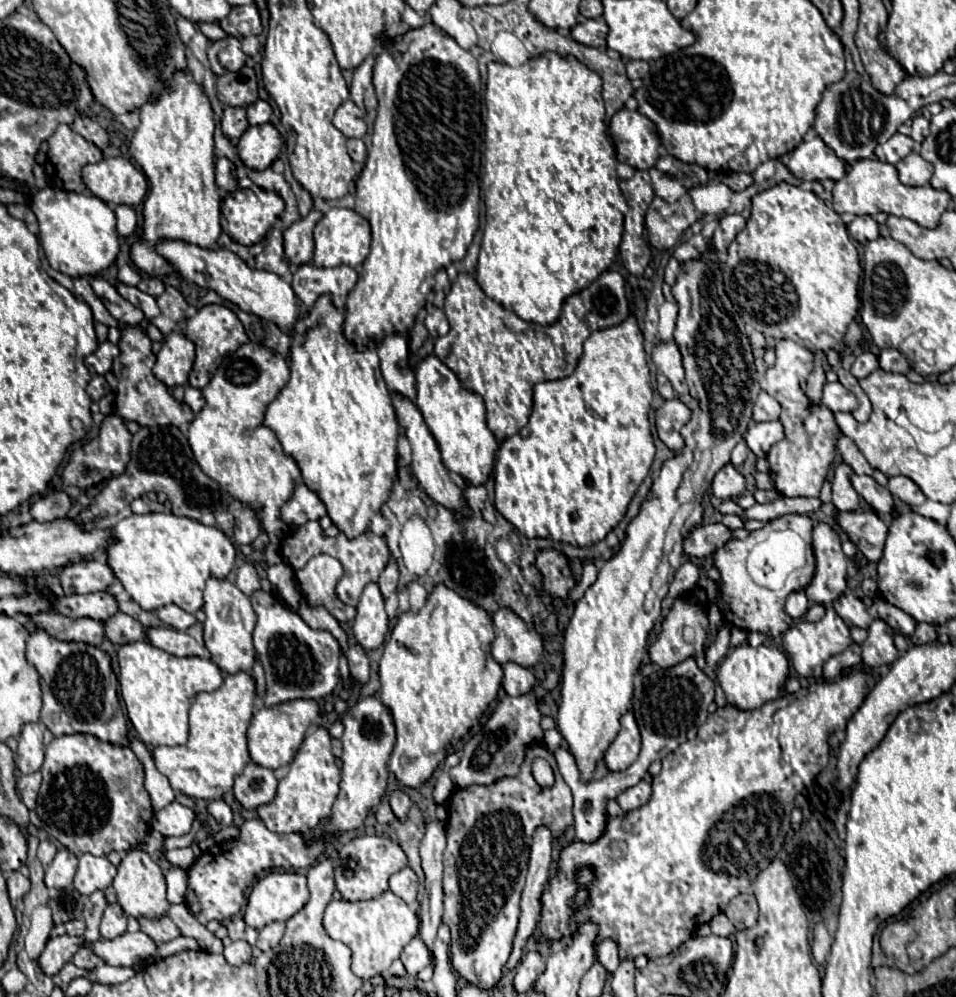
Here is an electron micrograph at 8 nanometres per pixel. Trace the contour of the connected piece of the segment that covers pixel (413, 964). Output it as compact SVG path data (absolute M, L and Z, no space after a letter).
M419 935L405 945L403 953L401 953L401 961L405 965L405 971L409 977L417 977L417 973L427 967L431 963L431 957L429 957L429 951L427 947L423 945L423 941L419 939Z

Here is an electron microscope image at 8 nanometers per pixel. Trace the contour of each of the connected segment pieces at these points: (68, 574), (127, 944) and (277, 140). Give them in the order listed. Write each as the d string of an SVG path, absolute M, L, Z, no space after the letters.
M81 561L75 565L67 565L61 569L61 585L65 593L93 593L105 591L113 581L115 575L107 563L99 561Z
M141 931L123 933L115 939L101 939L101 959L113 967L133 967L155 953L157 945Z
M265 123L249 127L241 135L237 151L249 169L267 169L277 159L283 143L281 133L271 123Z

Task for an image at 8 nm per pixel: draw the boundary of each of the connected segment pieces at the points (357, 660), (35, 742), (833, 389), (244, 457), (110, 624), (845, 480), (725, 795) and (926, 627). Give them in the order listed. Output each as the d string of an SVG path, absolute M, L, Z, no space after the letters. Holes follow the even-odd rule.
M351 645L347 651L347 661L351 669L351 677L363 687L369 681L369 657L359 645Z
M27 723L19 737L15 763L23 775L35 773L43 765L43 733L39 723Z
M839 381L823 385L823 399L821 399L821 403L825 407L829 407L833 413L837 413L837 411L851 413L859 405L857 399L855 399L855 395L851 391L847 391Z
M245 343L225 357L207 387L201 389L205 407L189 427L189 445L203 473L257 515L271 543L281 543L287 537L289 527L281 519L281 507L301 483L297 463L283 451L274 432L262 424L269 403L287 381L289 365L277 351L259 343ZM245 429L254 429L254 432L243 435Z
M115 613L113 617L107 619L107 623L103 621L103 627L107 631L107 639L111 643L123 645L123 643L131 643L131 641L145 641L145 627L135 621L133 617L125 615L125 613Z
M839 463L835 467L833 477L833 505L839 511L855 511L859 507L859 495L851 485L851 467L847 463Z
M849 673L841 679L813 683L809 689L799 689L797 693L767 701L759 709L743 711L725 705L711 713L699 727L695 739L685 741L663 759L663 769L651 783L651 799L643 807L623 817L607 817L603 835L593 843L573 841L561 849L557 871L541 895L539 937L543 941L559 941L567 935L575 935L583 921L591 921L599 927L595 947L603 937L611 937L619 945L621 961L639 955L647 959L665 957L679 949L699 923L711 921L725 911L733 897L749 891L753 879L761 871L759 859L773 859L789 831L797 791L803 784L807 787L807 779L811 779L811 775L817 777L829 761L829 743L813 745L813 741L827 741L833 731L845 729L865 695L867 675ZM581 867L595 869L595 881L587 887L587 903L575 909L573 895L581 887L575 877Z
M919 623L915 633L911 635L911 641L913 645L921 645L921 643L929 643L929 641L937 641L937 633L935 633L935 627L931 623Z

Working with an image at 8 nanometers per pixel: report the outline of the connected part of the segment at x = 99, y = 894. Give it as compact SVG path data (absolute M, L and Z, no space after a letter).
M95 891L93 895L89 895L87 903L85 903L85 909L83 909L83 917L85 917L85 923L87 923L87 931L85 931L85 939L89 943L101 939L99 935L99 921L101 921L101 915L107 907L107 901L105 901L105 893L103 891Z

